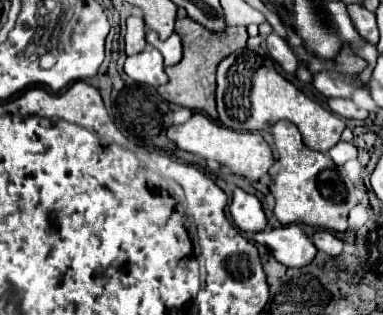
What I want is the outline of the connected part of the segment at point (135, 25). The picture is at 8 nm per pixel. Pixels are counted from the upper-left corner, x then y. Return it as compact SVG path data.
M128 17L126 19L126 55L134 55L146 49L144 39L144 21L142 17Z

